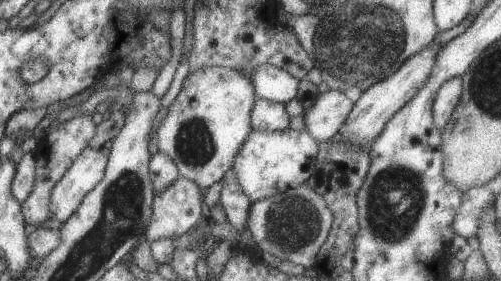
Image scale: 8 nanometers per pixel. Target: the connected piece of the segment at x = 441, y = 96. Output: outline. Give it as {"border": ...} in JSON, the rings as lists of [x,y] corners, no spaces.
{"border":[[[454,76],[445,79],[433,93],[432,121],[440,131],[450,119],[455,105],[460,101],[461,89],[463,88],[461,85],[461,76]]]}

